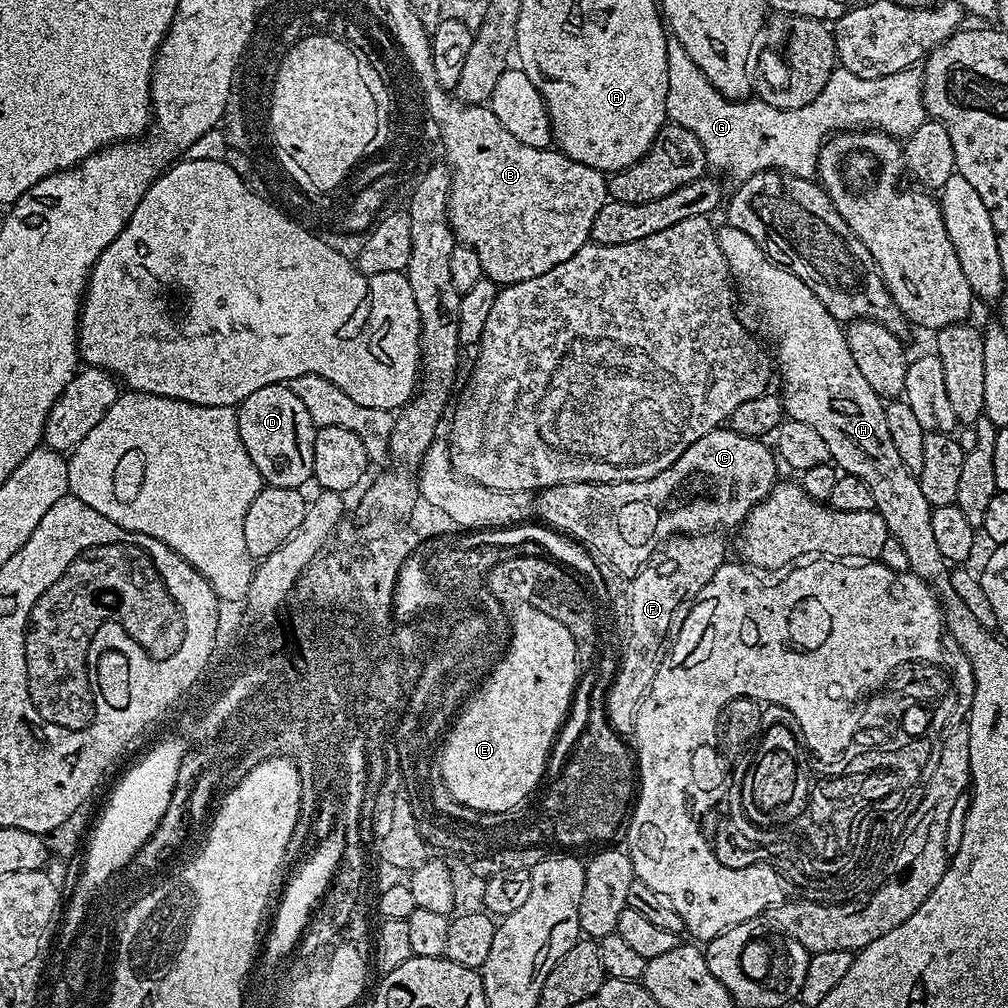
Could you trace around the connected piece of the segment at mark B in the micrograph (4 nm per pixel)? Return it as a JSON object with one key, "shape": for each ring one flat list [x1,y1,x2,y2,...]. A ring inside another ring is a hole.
{"shape":[[468,106,463,110,465,112,460,116,451,149,446,156,447,162,452,163,452,168,450,167,451,184,448,187,448,222,452,227,455,239,475,252,484,276,493,280,497,286,517,284,526,282,530,278,538,278,538,274,546,274,546,270,553,270,554,266,558,266,560,262,566,262,566,258,570,258,582,245,589,243,594,217,610,199,605,173,582,166,559,150,535,148,526,146,526,142,518,142,518,138,514,138,514,134,510,134,510,130,506,130,506,126,498,122,498,118,494,118,491,108,487,106]]}

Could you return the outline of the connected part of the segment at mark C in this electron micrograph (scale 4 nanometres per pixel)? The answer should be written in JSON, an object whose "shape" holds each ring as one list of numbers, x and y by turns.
{"shape":[[731,430,711,432,702,438,698,438,698,442,690,445,670,467,662,470,662,474,658,474,654,479,650,480,650,486,656,486,656,498,662,500,676,488,676,484,684,476,688,476,692,470,696,470,700,466,700,470,704,470,706,476,712,476,714,482,724,480,726,484,740,484,740,492,748,492,748,484,752,484,752,497,760,501,767,495,769,488,777,479,776,464,778,465,773,449,769,445,768,449,763,444,764,442,760,438,739,436]]}

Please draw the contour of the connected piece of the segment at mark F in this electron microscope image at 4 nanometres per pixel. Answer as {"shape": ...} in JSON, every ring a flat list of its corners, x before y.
{"shape":[[672,534,642,565,640,573,631,577,626,607,631,632,628,633,623,672,620,672,617,684,608,688,606,697,608,720,616,732,628,734,635,729,636,711,640,709,649,685,654,682,660,663,668,655,669,639,675,637,690,605,725,560,724,546,718,540,703,540,700,534]]}

